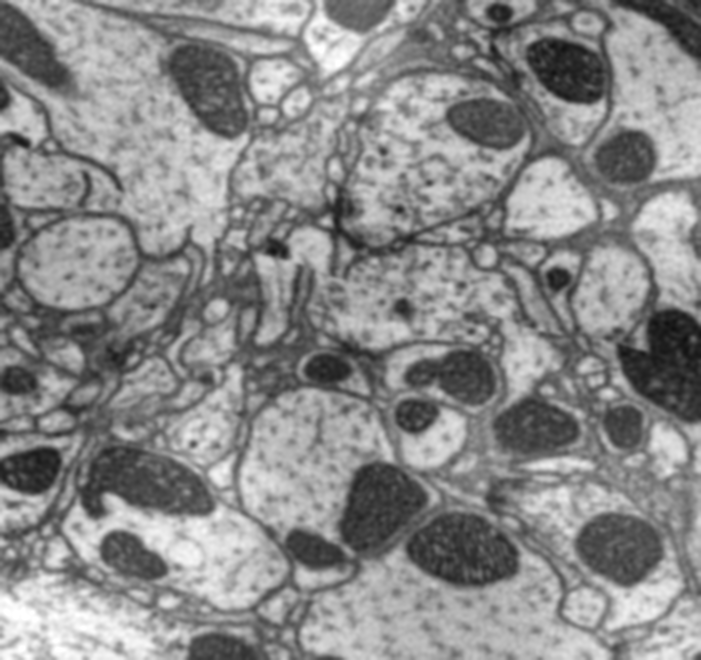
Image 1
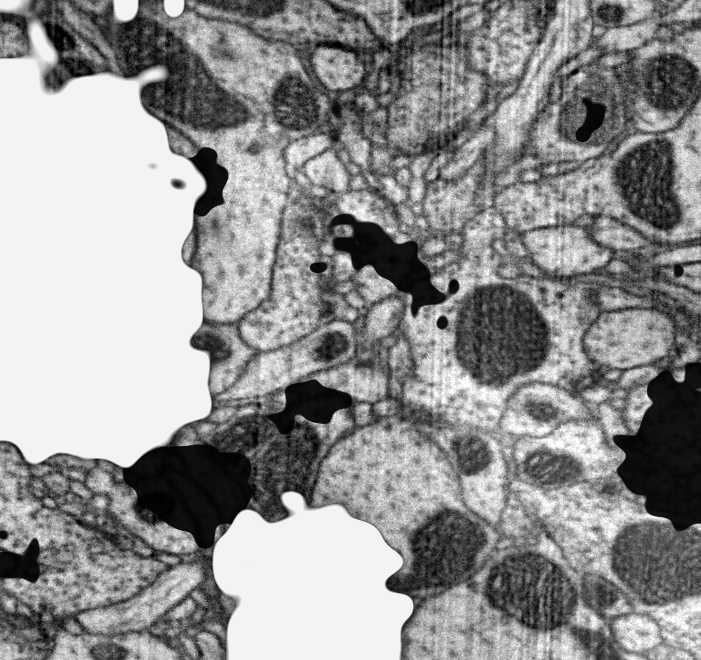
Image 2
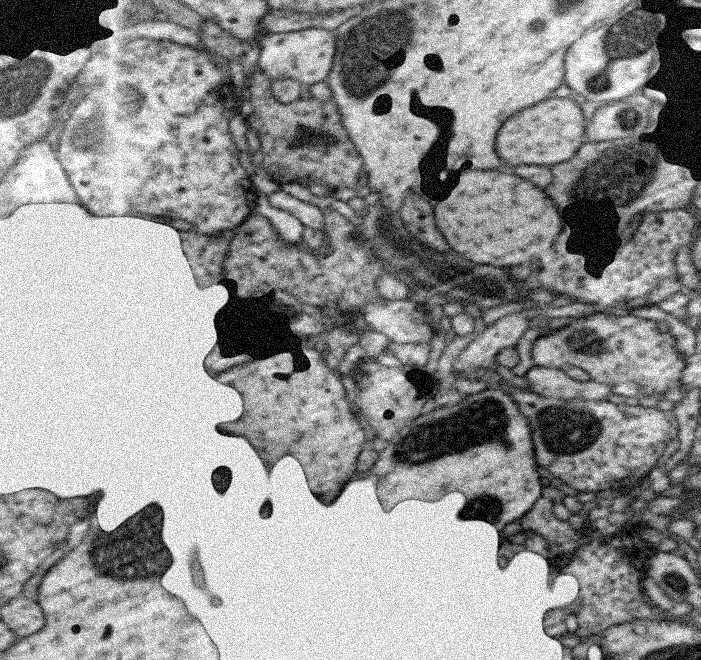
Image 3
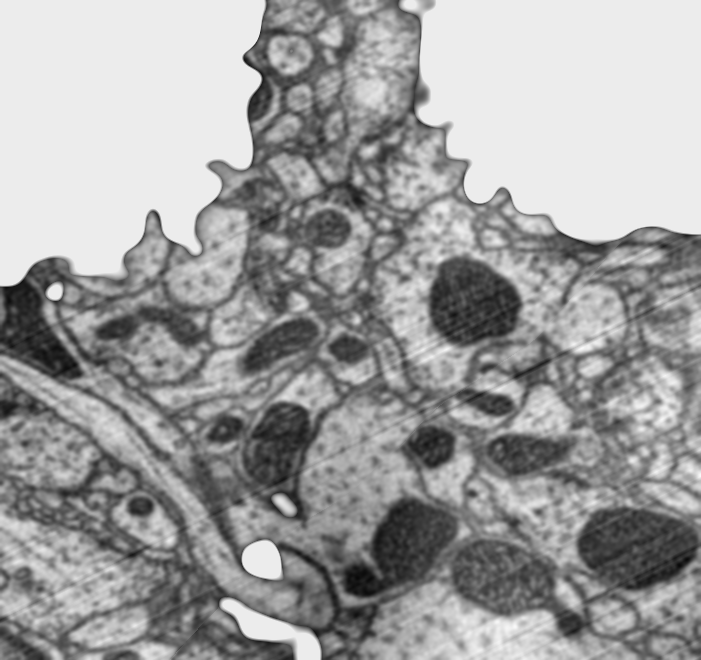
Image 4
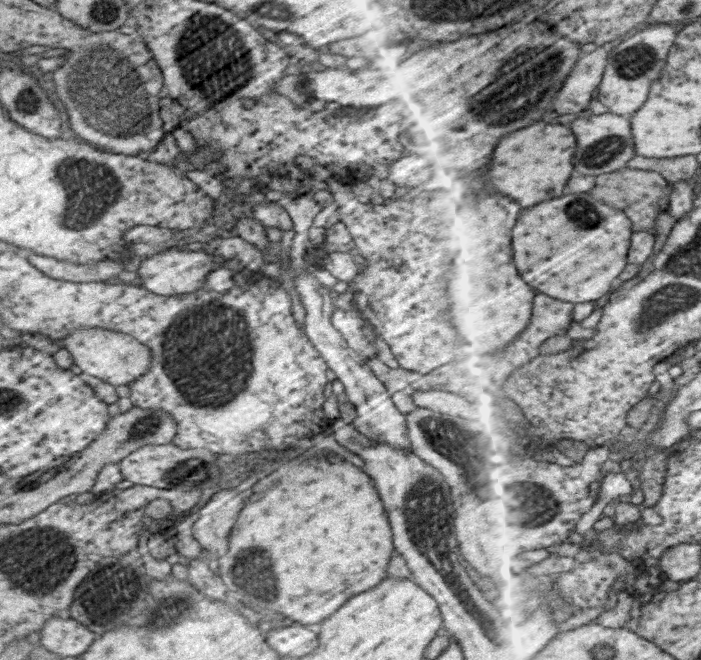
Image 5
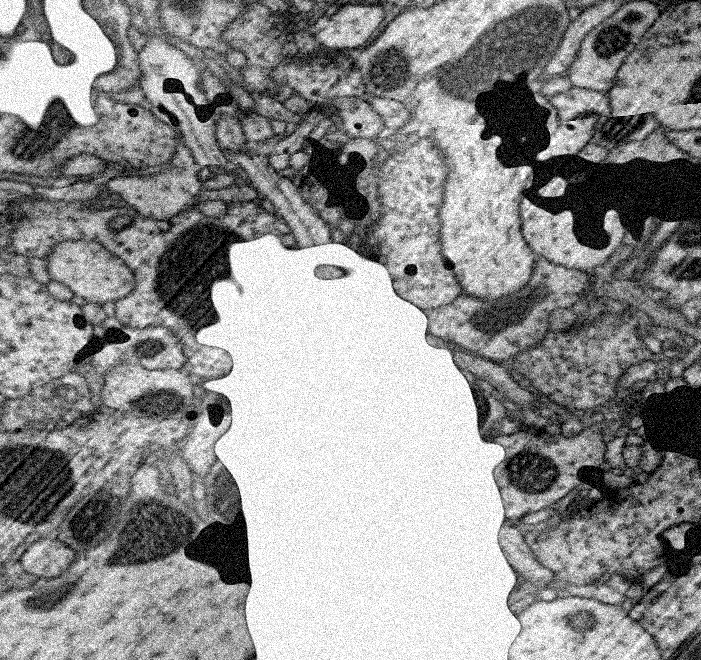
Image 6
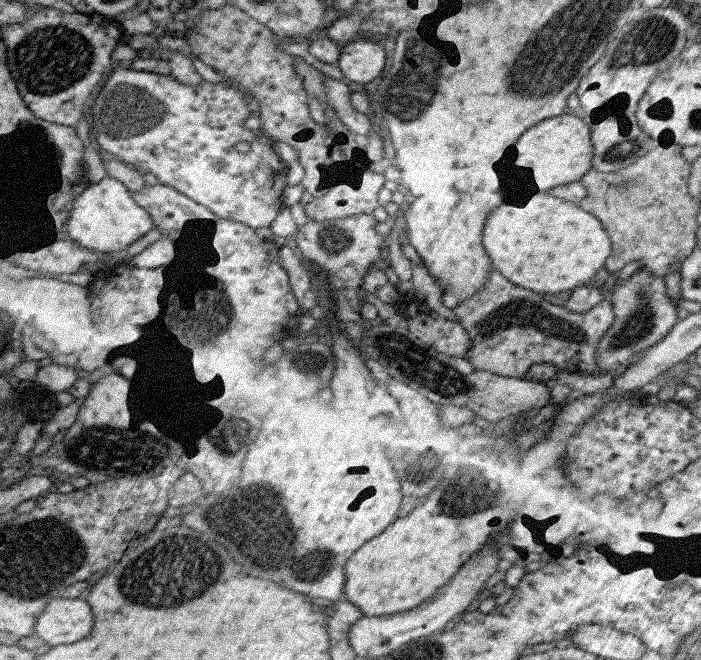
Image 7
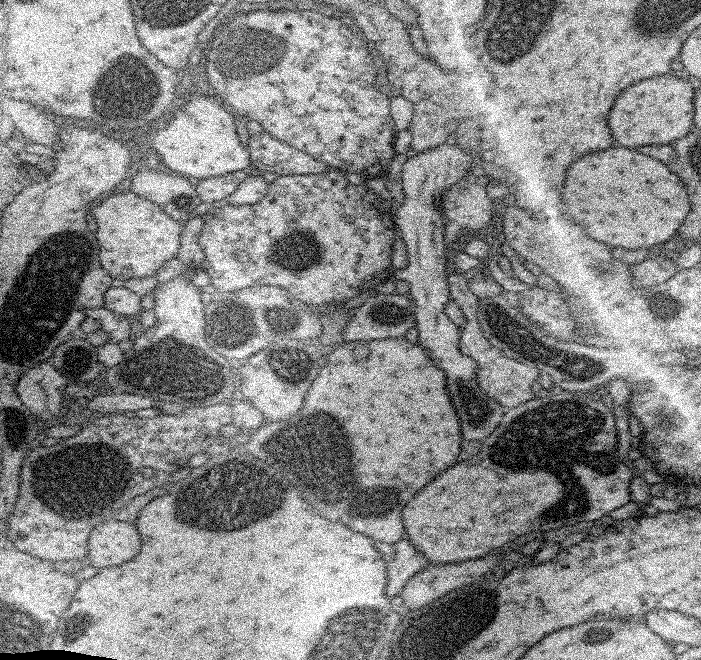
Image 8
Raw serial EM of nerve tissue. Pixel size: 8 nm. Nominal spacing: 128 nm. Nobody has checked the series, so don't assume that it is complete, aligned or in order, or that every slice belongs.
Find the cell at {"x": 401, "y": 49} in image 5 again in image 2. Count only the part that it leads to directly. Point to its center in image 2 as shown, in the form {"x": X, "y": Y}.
{"x": 335, "y": 68}

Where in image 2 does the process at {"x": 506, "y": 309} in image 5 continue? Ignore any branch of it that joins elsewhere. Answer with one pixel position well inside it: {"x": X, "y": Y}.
{"x": 239, "y": 100}

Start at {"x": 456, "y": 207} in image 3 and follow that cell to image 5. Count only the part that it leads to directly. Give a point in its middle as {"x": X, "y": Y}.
{"x": 574, "y": 248}

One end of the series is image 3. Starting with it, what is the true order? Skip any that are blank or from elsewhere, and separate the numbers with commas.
3, 1, 8, 7, 4, 2, 6, 5

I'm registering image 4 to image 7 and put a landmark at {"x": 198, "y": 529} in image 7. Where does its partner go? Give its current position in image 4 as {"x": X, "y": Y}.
{"x": 470, "y": 529}

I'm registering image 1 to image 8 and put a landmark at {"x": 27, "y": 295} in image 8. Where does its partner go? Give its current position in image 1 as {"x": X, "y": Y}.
{"x": 675, "y": 362}

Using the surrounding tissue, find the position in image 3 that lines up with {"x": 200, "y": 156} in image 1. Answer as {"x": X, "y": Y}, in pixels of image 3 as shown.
{"x": 385, "y": 129}

